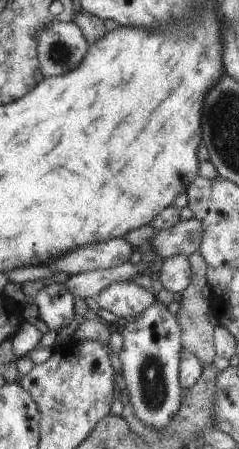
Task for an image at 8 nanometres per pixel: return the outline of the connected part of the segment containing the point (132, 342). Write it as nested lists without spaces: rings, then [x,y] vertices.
[[[154,302],[140,315],[121,322],[116,328],[123,334],[123,347],[119,354],[122,362],[126,398],[132,403],[136,421],[154,429],[164,429],[178,413],[184,389],[179,380],[182,357],[182,331],[177,314],[168,311],[165,304]]]

